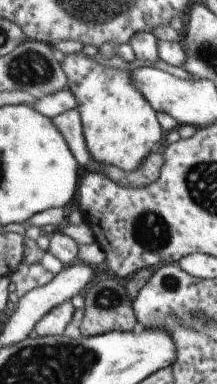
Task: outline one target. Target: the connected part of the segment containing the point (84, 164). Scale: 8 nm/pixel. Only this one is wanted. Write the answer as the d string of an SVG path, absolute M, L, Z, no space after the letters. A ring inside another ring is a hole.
M76 109L68 110L51 120L53 126L59 129L64 141L69 145L72 155L81 170L102 172L101 166L89 154L85 137L83 136L80 114Z

